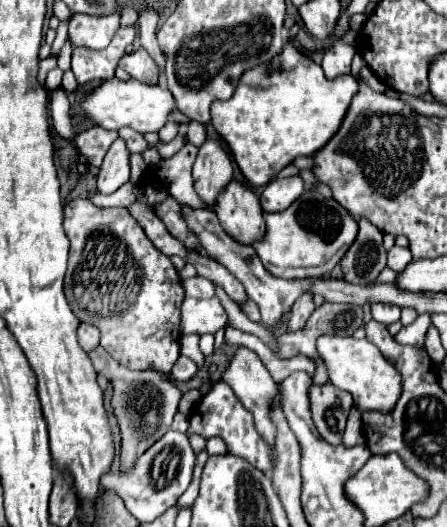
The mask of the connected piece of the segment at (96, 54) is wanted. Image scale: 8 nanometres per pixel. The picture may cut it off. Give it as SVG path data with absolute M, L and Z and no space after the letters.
M120 27L106 49L88 49L72 45L72 71L80 85L88 81L106 81L114 77L118 59L126 53L126 47L134 43L136 27Z

